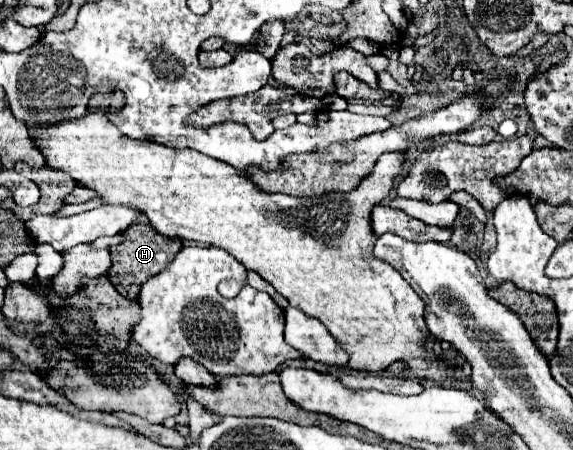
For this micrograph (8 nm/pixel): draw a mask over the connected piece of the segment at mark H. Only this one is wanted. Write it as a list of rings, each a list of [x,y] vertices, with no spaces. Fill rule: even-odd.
[[[133,223],[127,229],[125,237],[127,237],[125,243],[111,247],[111,261],[113,263],[107,271],[107,277],[121,295],[125,295],[127,299],[137,299],[139,291],[141,291],[141,285],[149,277],[163,271],[163,267],[167,267],[167,263],[171,263],[171,259],[183,249],[183,245],[181,245],[179,239],[163,237],[151,225],[143,225],[143,223]]]

